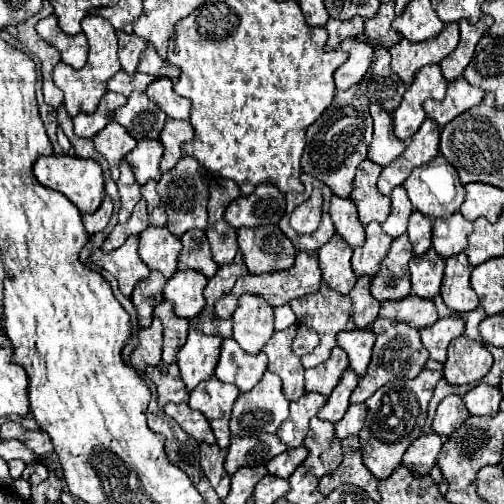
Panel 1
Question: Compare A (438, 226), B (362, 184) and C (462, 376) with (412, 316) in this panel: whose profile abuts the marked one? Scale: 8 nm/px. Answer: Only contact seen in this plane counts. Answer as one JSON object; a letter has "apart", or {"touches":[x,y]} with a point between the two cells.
{"A":"apart","B":"apart","C":"apart"}

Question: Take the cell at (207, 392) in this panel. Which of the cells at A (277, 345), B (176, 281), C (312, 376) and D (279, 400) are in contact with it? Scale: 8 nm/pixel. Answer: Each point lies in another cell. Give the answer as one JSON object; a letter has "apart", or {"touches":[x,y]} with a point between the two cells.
{"A":"apart","B":"apart","C":"apart","D":{"touches":[230,415]}}

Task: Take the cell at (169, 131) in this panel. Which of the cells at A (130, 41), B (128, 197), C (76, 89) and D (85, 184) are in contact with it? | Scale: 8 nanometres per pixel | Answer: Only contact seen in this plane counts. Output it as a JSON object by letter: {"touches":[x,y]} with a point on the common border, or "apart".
{"A":"apart","B":"apart","C":"apart","D":"apart"}

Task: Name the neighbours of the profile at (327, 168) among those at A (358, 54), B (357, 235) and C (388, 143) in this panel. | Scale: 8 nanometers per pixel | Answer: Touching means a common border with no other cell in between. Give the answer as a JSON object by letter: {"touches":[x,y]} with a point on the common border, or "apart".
{"A":{"touches":[348,88]},"B":{"touches":[340,196]},"C":{"touches":[372,129]}}

